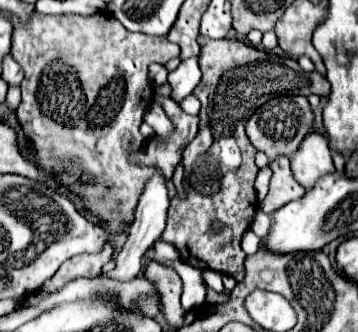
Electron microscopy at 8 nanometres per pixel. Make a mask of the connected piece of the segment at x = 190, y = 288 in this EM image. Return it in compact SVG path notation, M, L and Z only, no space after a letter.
M176 259L176 261L162 261L162 265L172 267L183 282L183 292L181 295L181 304L186 311L192 311L194 307L204 305L204 295L206 295L206 283L202 281L202 271Z

